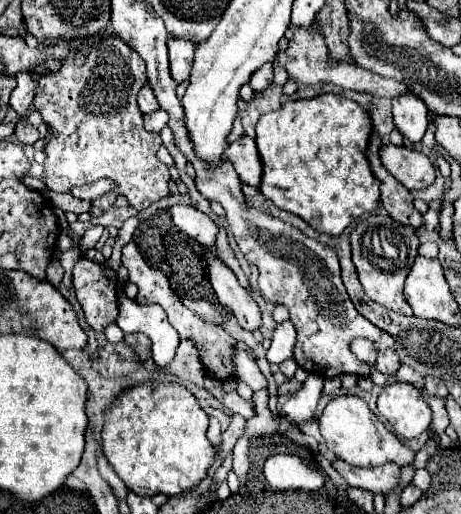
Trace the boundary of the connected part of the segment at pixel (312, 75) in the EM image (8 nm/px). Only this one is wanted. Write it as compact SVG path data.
M312 21L308 27L294 27L294 37L288 45L288 49L278 51L276 53L276 61L288 71L288 77L296 83L304 83L304 85L318 85L318 83L334 83L340 85L344 89L354 89L360 93L368 93L374 97L400 97L406 93L412 93L410 87L394 81L394 79L386 79L386 77L378 77L376 73L370 73L366 69L362 69L356 63L350 65L342 65L342 63L330 63L330 51L326 49L326 41L324 41L324 33L322 27Z

